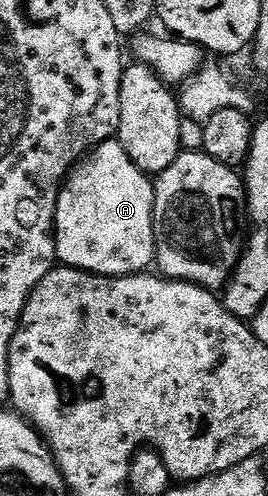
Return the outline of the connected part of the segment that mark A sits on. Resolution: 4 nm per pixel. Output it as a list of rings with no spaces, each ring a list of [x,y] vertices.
[[[116,139],[104,141],[86,153],[69,170],[57,195],[55,240],[58,262],[70,269],[82,269],[104,277],[129,277],[133,273],[146,272],[157,255],[153,230],[153,186],[154,182],[142,169],[135,167],[135,163],[131,163],[127,151],[123,151]]]

